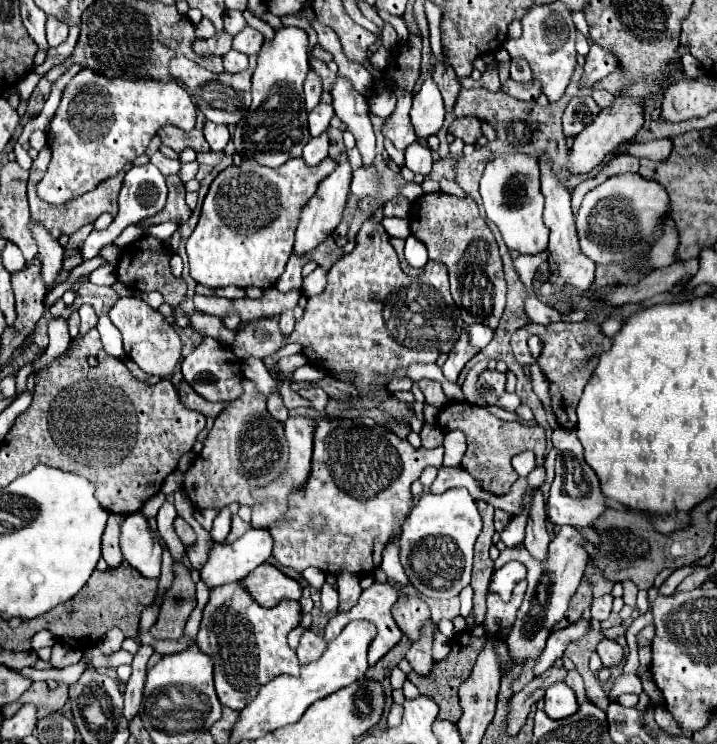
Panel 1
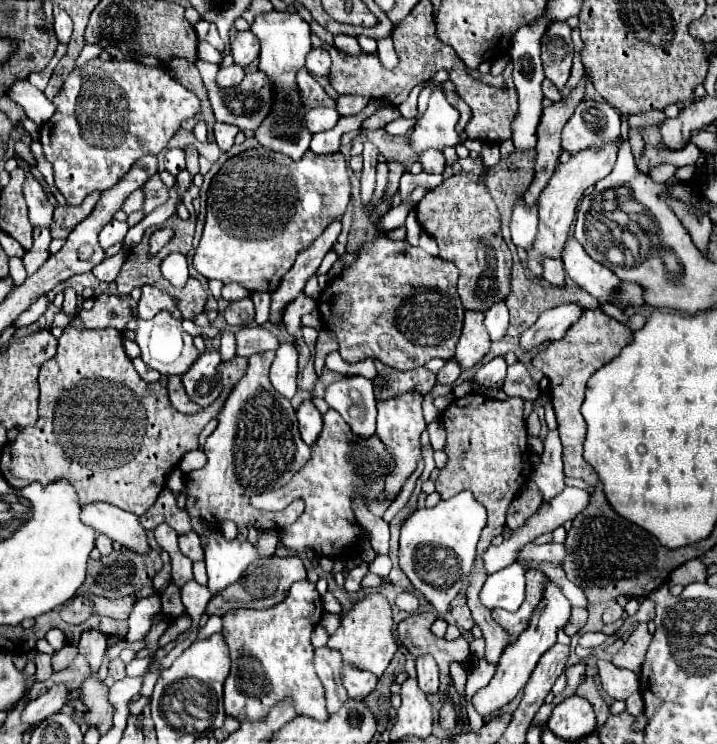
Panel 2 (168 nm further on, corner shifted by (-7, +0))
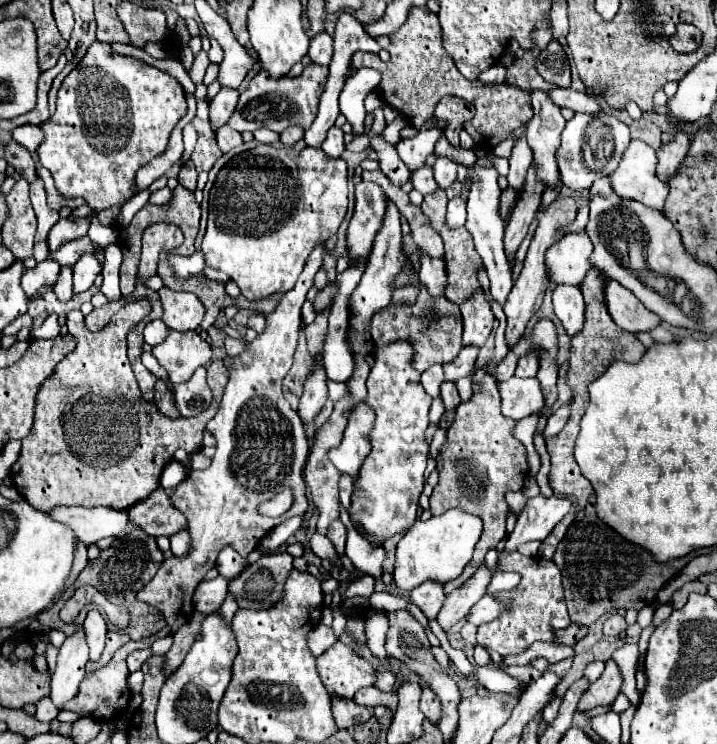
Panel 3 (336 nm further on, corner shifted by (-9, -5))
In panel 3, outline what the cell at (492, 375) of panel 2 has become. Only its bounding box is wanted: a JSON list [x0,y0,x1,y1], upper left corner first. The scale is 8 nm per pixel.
[495,351,519,381]

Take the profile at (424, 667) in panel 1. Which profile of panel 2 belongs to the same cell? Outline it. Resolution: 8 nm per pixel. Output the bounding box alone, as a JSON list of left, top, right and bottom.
[415,654,439,694]

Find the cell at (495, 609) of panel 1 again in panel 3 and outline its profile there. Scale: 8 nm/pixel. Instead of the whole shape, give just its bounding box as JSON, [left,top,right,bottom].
[477,553,571,655]

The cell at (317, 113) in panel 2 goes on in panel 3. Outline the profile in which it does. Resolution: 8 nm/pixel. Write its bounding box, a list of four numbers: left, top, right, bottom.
[279,127,303,147]

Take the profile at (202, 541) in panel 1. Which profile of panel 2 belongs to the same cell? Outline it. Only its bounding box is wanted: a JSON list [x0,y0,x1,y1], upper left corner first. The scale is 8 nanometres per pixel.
[179,532,203,562]

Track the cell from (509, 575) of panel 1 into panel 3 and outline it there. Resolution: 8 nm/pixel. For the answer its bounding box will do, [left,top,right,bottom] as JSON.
[465,595,505,625]

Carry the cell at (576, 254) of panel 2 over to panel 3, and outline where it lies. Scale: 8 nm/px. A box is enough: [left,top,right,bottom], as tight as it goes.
[605,279,661,333]

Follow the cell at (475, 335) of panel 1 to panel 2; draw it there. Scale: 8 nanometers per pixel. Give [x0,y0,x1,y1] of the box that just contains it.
[485,302,509,342]

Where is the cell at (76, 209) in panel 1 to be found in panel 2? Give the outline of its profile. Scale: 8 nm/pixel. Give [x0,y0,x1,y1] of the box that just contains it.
[51,192,101,238]

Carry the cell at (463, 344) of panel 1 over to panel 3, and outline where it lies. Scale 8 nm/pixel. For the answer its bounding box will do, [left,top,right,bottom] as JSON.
[461,291,493,347]

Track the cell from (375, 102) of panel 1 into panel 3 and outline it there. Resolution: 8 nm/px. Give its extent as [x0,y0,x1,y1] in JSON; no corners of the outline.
[321,127,345,157]

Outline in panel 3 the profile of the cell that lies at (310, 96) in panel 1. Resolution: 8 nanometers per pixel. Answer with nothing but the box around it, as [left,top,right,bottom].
[309,31,333,65]

